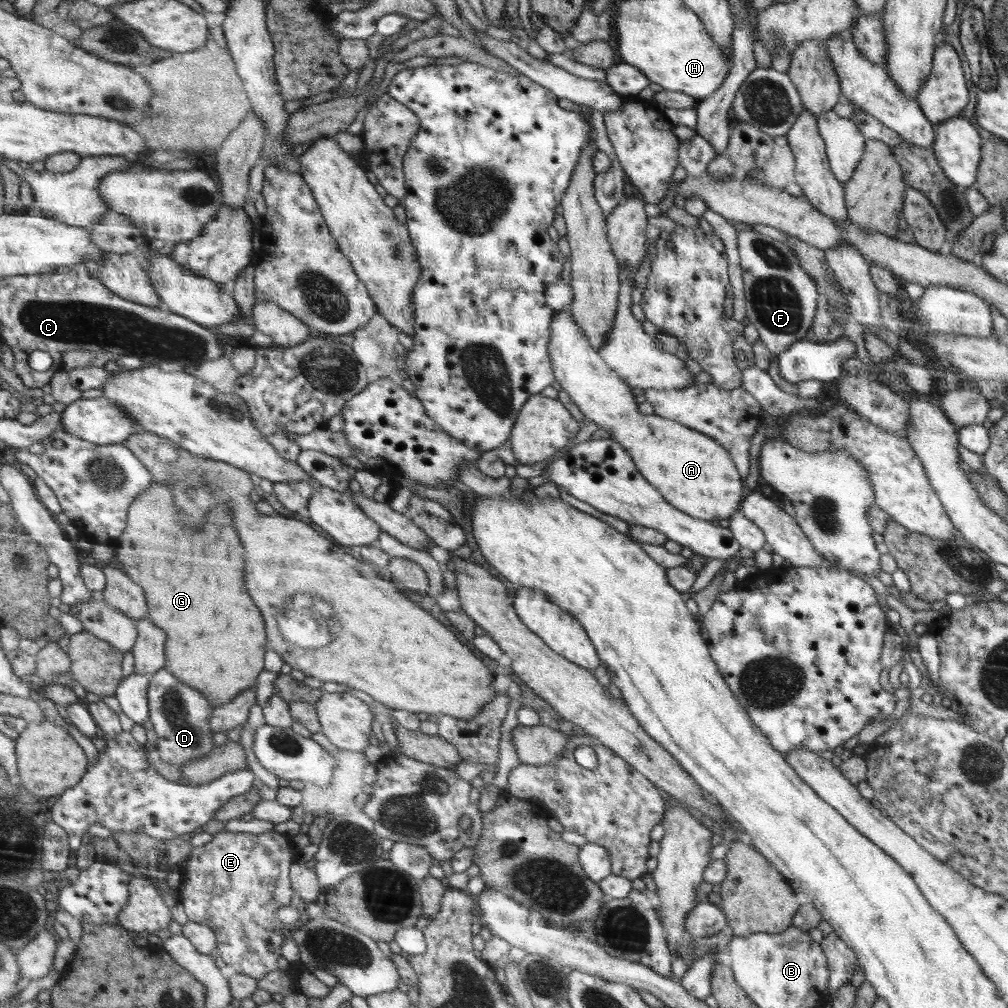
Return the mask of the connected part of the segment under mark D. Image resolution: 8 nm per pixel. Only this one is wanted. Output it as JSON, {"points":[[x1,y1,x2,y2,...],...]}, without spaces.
{"points":[[163,669,153,677,153,683,150,684,149,700,151,722,159,736,156,748,160,758,166,763,181,767,213,754,213,751,218,747,214,743,215,732,211,725,211,717,216,711,216,707,204,692,182,682,176,673]]}

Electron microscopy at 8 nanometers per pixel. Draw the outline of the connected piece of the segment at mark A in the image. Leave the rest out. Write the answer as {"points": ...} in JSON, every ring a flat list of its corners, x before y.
{"points":[[560,310,554,314,553,324,550,325,549,357,552,359,553,373,557,375,561,387,584,414,586,421,594,422,598,429,610,431,611,438,616,438,618,443,625,447,632,455,637,469,652,483,661,494,678,510,693,515,694,518,712,521,714,519,728,519,738,510,742,502,742,478,738,474,736,463,732,455,716,439,700,431,688,428,681,423,662,418,657,414,643,414,638,411,639,398,632,393,632,387,626,383,617,371,614,371,605,359,589,342,585,331,574,321,568,310]]}

